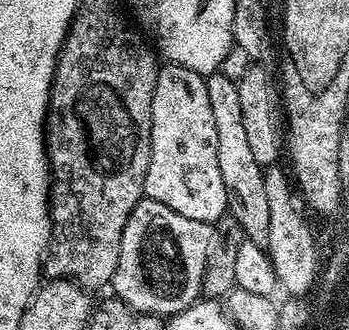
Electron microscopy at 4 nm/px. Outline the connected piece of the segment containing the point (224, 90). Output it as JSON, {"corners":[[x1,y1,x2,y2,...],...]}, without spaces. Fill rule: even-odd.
{"corners":[[217,73,207,76,206,82,210,109,214,113,214,129,218,129,218,169,222,169,222,185,226,185,227,214,232,215,238,225,242,225,247,242,267,248,270,237,270,205,266,202,265,168,254,161,249,142,246,141,237,80]]}

